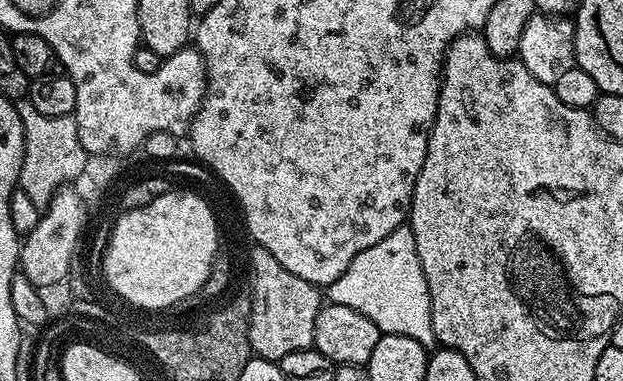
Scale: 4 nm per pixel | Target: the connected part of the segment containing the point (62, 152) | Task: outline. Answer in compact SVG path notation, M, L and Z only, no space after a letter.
M29 98L17 100L18 116L24 129L24 161L18 178L20 189L28 193L32 205L40 209L50 206L57 191L73 184L84 169L88 152L80 143L78 120L73 115L44 117L30 104Z

